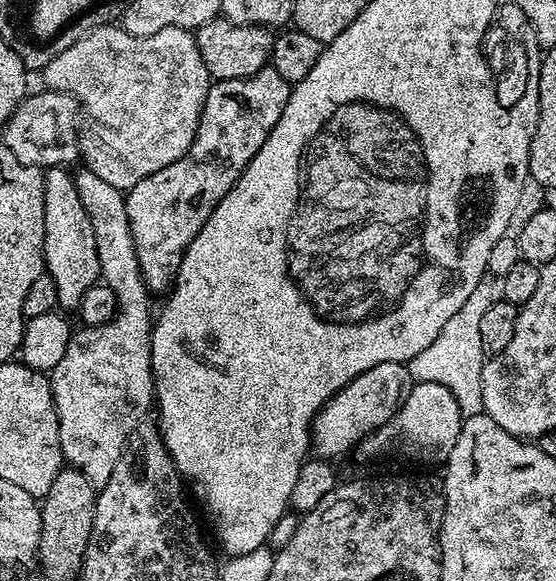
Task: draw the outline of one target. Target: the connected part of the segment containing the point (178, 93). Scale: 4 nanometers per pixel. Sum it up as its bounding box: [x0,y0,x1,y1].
[43,24,211,190]

